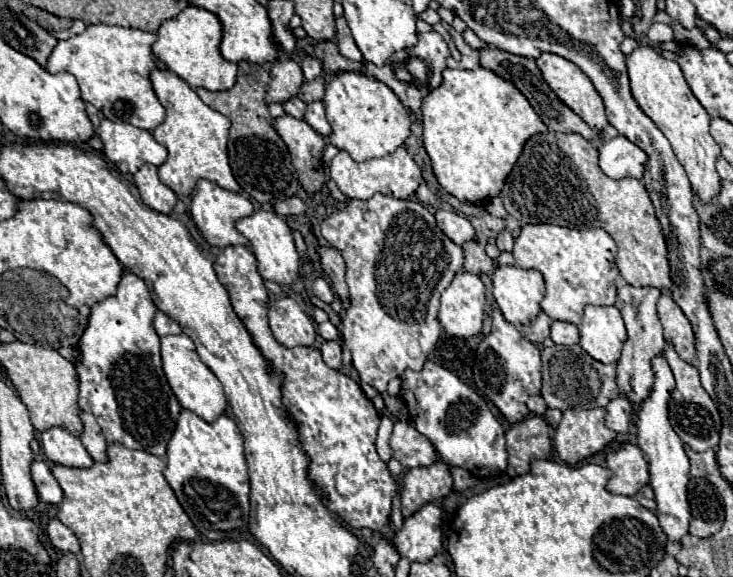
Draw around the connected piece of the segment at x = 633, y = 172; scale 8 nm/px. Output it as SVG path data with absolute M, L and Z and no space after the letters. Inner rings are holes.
M615 136L597 150L599 152L599 166L601 170L615 180L621 178L643 178L643 166L645 166L645 152L629 142L625 136Z

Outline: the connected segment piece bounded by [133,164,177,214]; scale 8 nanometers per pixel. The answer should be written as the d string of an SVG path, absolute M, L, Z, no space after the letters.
M143 164L135 172L133 180L135 180L135 186L139 188L139 194L141 194L143 202L149 208L153 208L157 212L163 212L163 214L171 214L171 210L177 202L177 194L159 180L157 168L153 164Z

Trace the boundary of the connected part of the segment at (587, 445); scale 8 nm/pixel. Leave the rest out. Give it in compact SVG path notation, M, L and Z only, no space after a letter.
M605 408L565 410L555 430L553 444L559 458L575 466L601 452L615 436L617 434L605 426Z

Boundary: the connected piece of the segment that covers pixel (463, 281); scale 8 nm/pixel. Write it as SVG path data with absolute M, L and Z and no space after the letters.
M457 272L441 294L439 322L457 338L471 338L481 332L485 316L485 286L477 274Z

